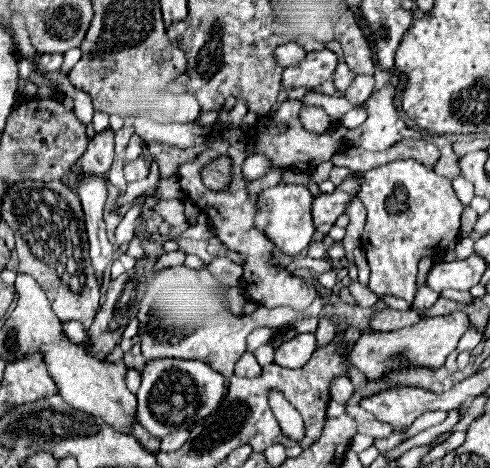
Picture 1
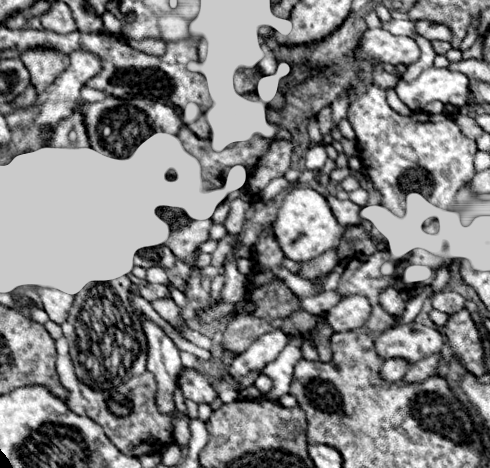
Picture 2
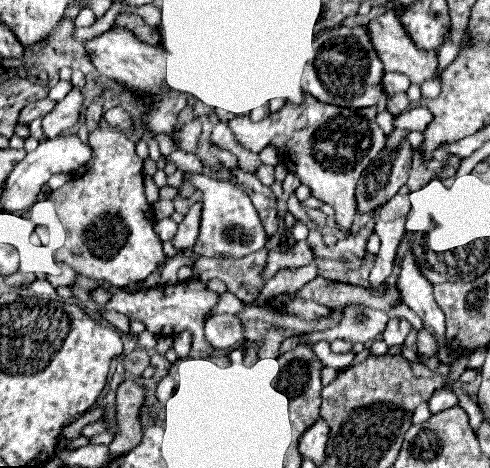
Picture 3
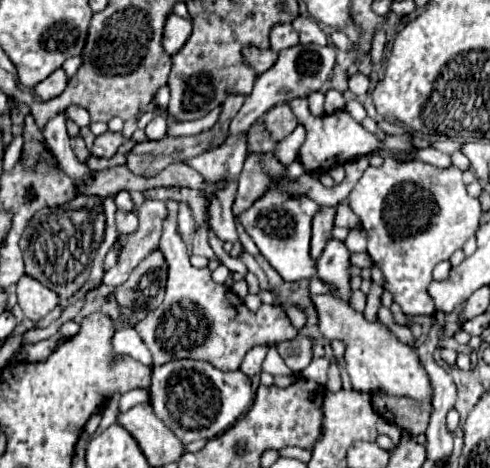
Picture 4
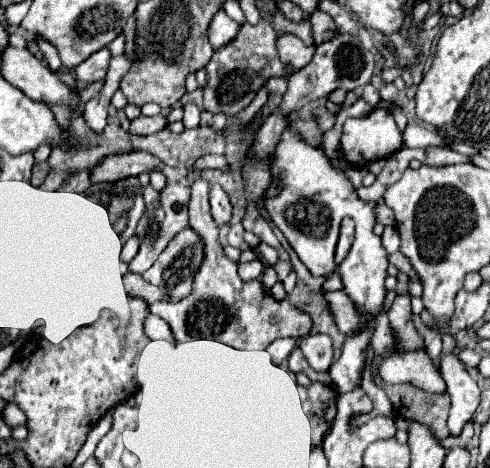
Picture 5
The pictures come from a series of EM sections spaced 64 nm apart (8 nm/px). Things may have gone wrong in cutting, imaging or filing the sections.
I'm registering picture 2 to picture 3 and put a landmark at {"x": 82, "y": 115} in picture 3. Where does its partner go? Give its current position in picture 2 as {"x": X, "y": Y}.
{"x": 383, "y": 59}

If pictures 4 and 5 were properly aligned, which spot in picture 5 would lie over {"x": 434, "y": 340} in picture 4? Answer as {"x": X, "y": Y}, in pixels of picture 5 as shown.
{"x": 458, "y": 345}

